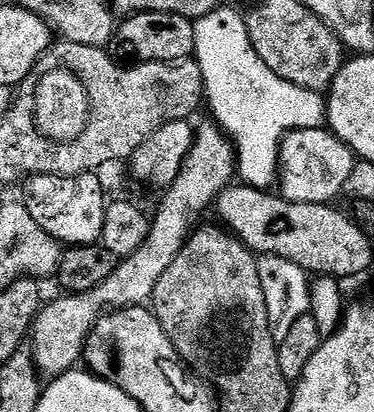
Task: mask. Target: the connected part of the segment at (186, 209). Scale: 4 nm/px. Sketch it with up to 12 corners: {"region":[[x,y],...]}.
{"region":[[214,121],[166,187],[147,239],[83,294],[40,309],[29,357],[58,376],[104,312],[150,303],[236,174]]}

